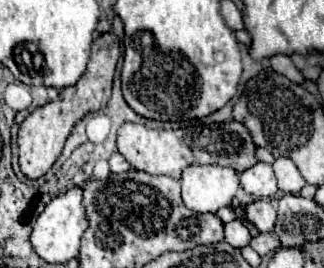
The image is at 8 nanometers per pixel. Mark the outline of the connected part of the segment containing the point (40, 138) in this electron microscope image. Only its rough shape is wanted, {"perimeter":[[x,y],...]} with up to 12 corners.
{"perimeter":[[112,31],[92,43],[76,85],[20,123],[18,153],[38,179],[76,121],[106,107],[120,57]]}

